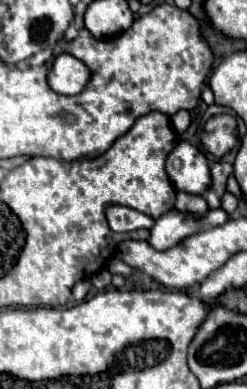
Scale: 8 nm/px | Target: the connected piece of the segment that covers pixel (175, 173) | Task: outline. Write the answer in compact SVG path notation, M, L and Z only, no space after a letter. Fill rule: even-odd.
M179 142L165 162L165 172L179 192L201 196L211 186L211 170L203 152L189 142Z

